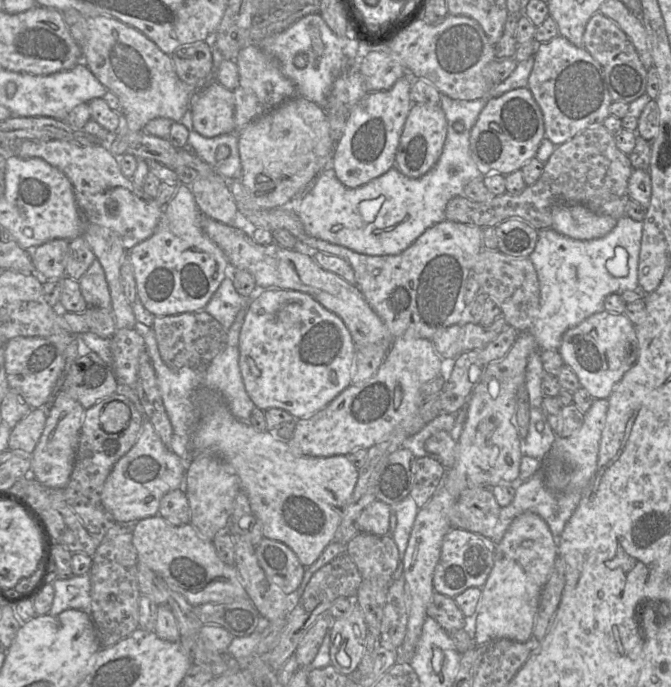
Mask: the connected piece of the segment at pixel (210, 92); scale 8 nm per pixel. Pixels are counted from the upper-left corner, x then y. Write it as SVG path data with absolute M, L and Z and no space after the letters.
M215 80L191 93L190 111L194 129L203 137L235 133L234 93Z

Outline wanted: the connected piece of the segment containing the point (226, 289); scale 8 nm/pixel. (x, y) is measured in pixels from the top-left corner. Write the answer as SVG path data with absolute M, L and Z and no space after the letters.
M227 275L207 303L205 310L228 331L237 313L247 305L247 299L236 291L231 277Z

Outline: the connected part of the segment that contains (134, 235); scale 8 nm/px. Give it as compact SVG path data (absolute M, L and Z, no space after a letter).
M22 140L13 154L28 159L38 157L59 169L70 180L77 206L83 217L90 223L109 228L116 232L129 251L138 243L149 238L156 230L163 207L148 197L121 172L118 159L105 145L82 146L64 140Z

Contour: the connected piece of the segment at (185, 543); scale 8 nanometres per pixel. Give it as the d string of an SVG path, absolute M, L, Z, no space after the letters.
M157 514L135 522L132 525L132 535L138 562L155 572L164 580L169 589L180 593L192 606L205 603L229 603L235 599L248 597L235 565L225 564L218 557L213 542L203 538L191 523L173 526Z

